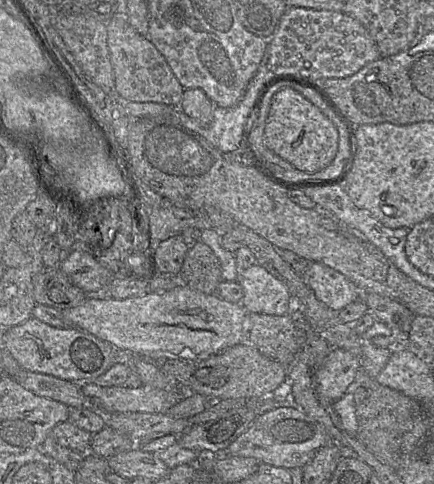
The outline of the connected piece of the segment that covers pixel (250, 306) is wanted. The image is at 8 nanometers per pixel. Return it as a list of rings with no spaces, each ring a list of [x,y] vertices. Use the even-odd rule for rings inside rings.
[[[257,263],[240,269],[236,281],[243,288],[240,304],[248,313],[282,316],[293,308],[286,286]]]

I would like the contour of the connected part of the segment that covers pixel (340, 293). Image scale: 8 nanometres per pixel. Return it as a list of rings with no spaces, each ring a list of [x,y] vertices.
[[[321,262],[310,263],[306,281],[317,299],[337,312],[361,297],[361,292],[350,280]]]

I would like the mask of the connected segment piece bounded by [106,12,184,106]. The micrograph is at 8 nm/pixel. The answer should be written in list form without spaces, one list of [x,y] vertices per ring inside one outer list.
[[[114,13],[107,23],[107,45],[114,70],[115,90],[120,97],[133,102],[154,102],[178,106],[184,88],[164,56],[148,37],[140,35],[130,24],[127,14]]]

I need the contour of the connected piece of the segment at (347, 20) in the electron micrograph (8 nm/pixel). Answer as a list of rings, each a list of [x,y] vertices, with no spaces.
[[[288,7],[268,41],[268,69],[272,74],[291,73],[314,80],[345,78],[380,57],[378,46],[366,28],[358,20],[343,12]]]

